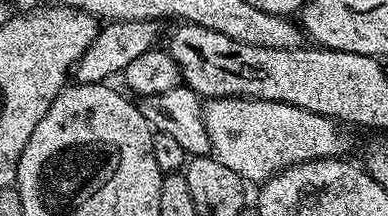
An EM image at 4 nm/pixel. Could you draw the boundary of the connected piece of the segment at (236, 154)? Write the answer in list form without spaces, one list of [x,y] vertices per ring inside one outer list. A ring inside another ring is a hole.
[[[213,98],[203,102],[203,119],[213,157],[233,168],[247,184],[262,184],[290,166],[344,153],[342,129],[332,119],[293,104],[260,98]]]

